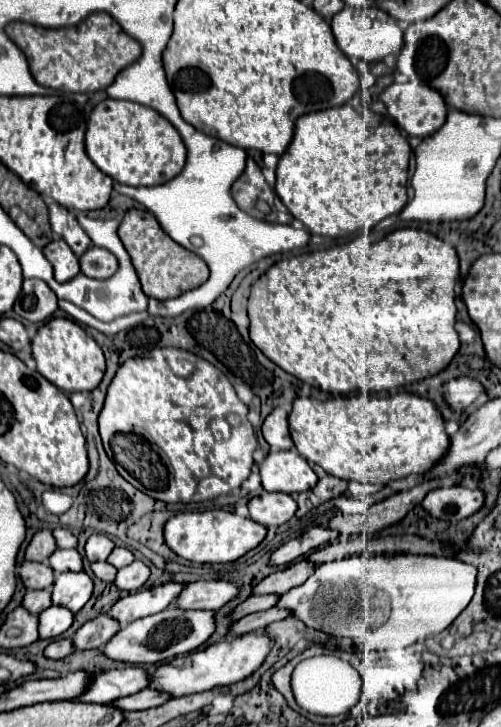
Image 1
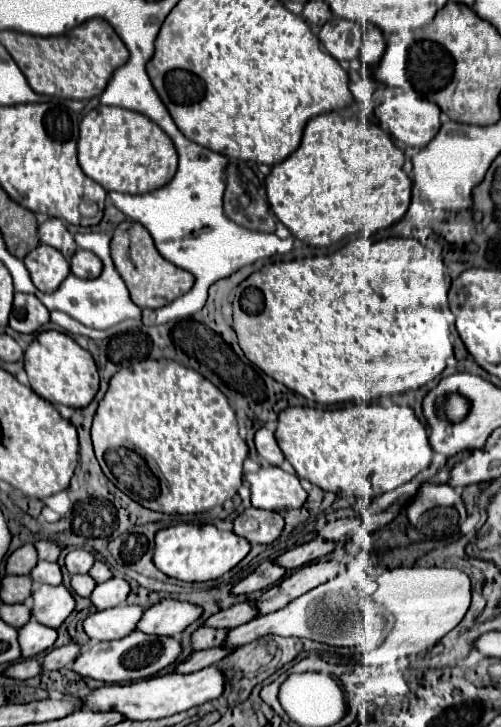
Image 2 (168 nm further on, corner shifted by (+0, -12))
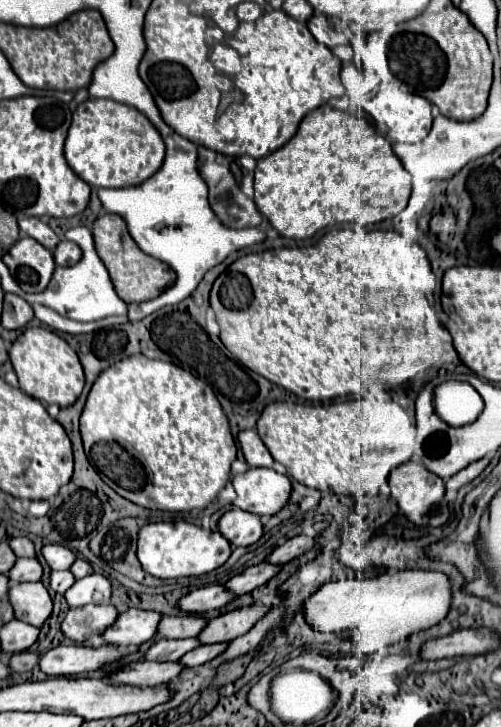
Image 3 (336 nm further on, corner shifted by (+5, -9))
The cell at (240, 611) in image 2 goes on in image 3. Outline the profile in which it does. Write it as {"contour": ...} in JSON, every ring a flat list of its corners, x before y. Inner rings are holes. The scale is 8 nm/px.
{"contour":[[178,615,178,617,162,617,158,623,158,639,186,639,196,637,200,629,204,629,208,621,196,615]]}

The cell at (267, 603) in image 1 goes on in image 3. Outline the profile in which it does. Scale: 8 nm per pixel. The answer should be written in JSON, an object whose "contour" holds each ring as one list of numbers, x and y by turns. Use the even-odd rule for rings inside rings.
{"contour":[[156,639,152,647,144,653,146,661,178,661,184,653,196,647,196,639,176,639,176,641,166,641,166,639]]}

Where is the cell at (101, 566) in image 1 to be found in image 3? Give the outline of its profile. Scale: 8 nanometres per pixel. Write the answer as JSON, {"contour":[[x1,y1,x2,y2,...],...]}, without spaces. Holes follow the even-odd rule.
{"contour":[[52,571,50,573,50,587,56,591,56,593,64,593,68,587,72,587,74,583,74,575,70,571]]}

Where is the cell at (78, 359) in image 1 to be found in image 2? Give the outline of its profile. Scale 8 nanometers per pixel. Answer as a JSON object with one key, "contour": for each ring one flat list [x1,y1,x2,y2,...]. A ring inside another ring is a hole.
{"contour":[[41,332,25,350,25,372,29,386,51,404,65,404,73,408,87,406,99,390,99,372,89,350,81,348,73,338,63,332]]}

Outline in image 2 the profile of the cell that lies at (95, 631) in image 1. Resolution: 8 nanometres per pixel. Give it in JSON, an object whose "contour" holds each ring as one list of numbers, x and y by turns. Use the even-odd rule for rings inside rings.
{"contour":[[75,642,61,646,61,648,55,648,43,658,43,668,45,670,69,668,75,662,75,658,79,656,79,652,81,652,81,644,75,644]]}

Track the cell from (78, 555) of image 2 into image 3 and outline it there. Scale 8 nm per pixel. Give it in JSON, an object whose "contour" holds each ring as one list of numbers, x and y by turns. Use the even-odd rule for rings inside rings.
{"contour":[[56,543,44,545,42,555,44,555,46,563,50,565,50,569,68,569,76,559,76,555,68,547,56,545]]}

